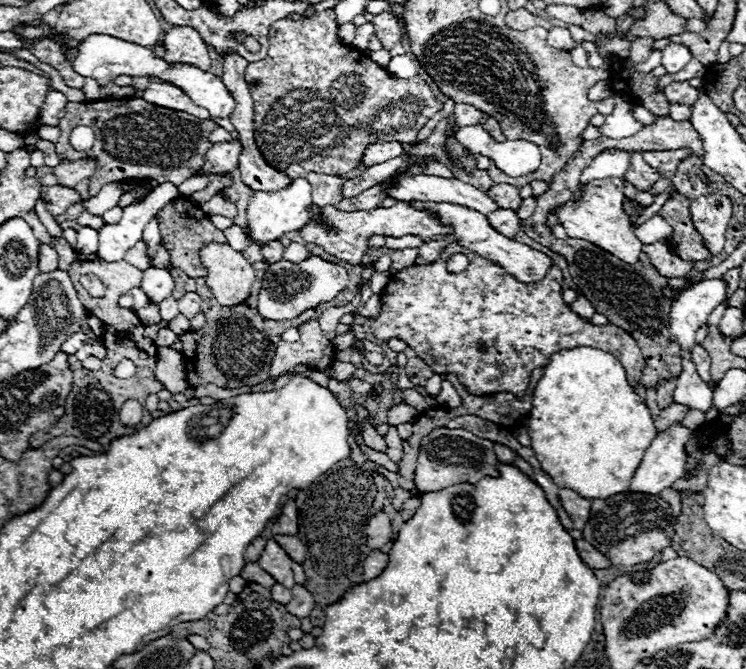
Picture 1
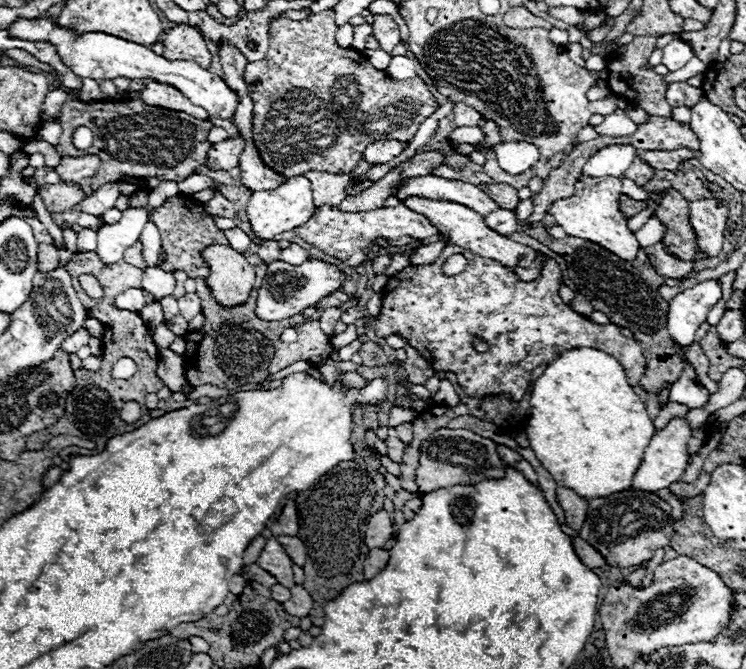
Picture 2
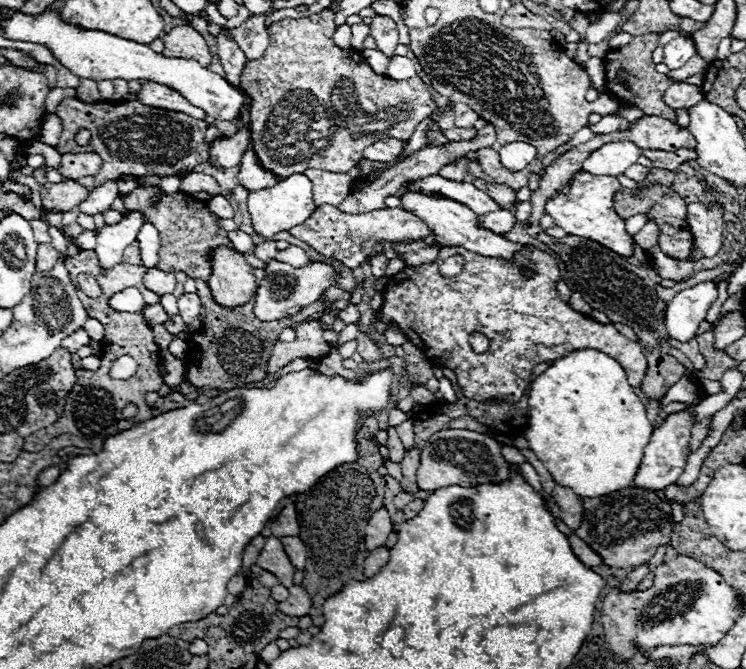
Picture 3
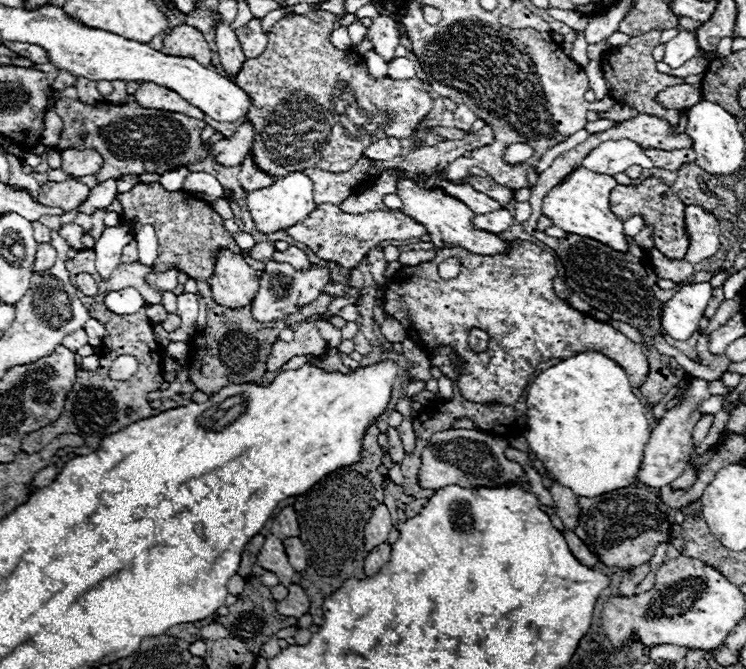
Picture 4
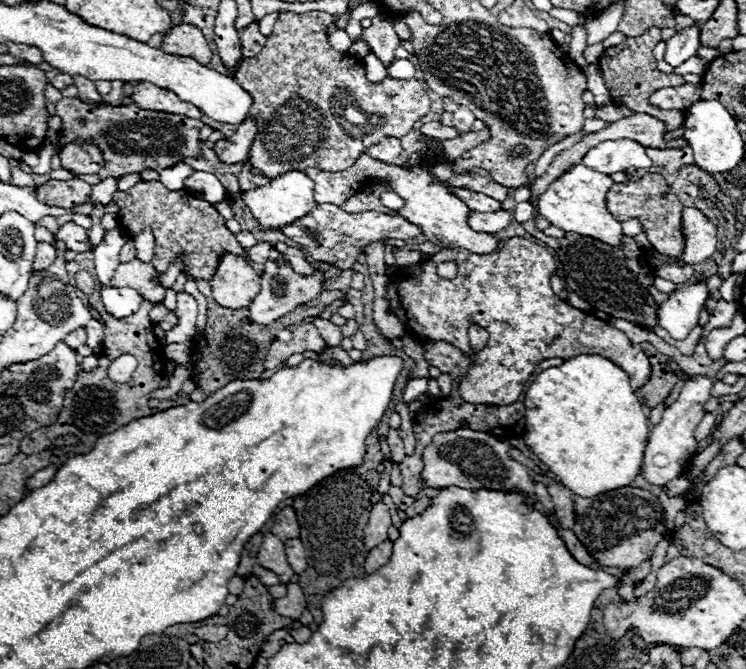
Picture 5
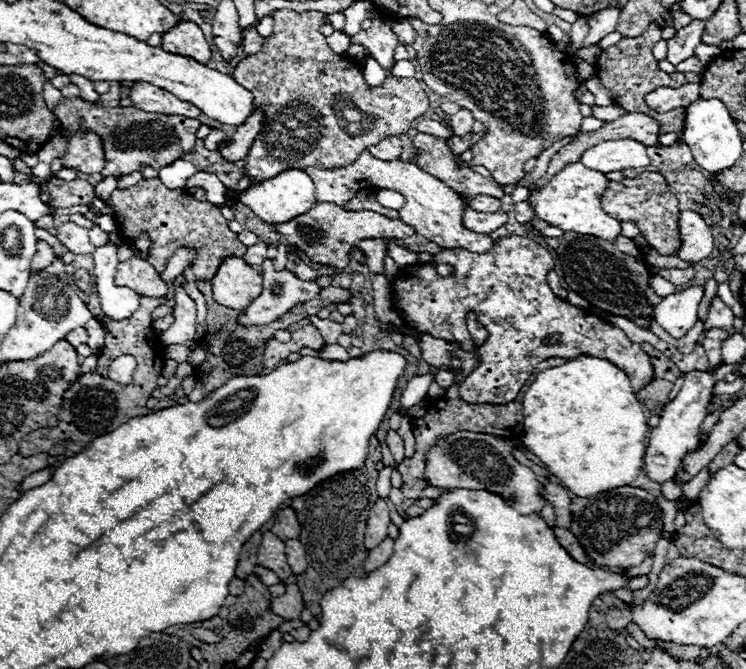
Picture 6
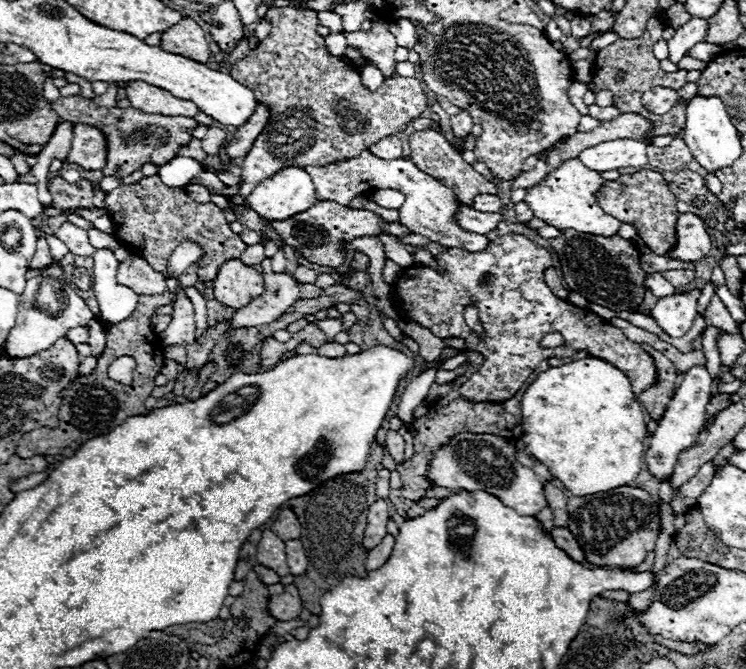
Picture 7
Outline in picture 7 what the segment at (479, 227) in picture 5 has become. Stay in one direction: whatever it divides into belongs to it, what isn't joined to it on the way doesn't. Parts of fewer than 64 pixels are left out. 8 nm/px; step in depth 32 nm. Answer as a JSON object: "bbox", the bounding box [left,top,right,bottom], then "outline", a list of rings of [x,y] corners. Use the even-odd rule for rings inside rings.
{"bbox":[458,206,506,234],"outline":[[[462,206],[458,212],[460,226],[464,230],[476,232],[476,234],[486,234],[486,232],[498,228],[498,224],[504,220],[506,220],[506,216],[502,212],[478,212],[468,206]]]}

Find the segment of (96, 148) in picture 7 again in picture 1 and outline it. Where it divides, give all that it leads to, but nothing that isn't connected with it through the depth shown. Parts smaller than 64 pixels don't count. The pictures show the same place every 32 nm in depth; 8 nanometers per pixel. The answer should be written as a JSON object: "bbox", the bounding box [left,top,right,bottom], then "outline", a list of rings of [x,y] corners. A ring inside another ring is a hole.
{"bbox":[52,160,96,188],"outline":[[[82,160],[82,162],[74,162],[74,164],[62,162],[56,168],[52,168],[52,174],[56,176],[58,184],[76,188],[78,182],[82,182],[84,178],[90,178],[94,174],[94,168],[96,168],[94,160]]]}

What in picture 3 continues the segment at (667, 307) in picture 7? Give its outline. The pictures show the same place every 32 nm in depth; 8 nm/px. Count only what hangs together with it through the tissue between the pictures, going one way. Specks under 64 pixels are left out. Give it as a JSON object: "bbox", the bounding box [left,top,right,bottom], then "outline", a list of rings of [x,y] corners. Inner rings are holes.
{"bbox":[666,280,718,342],"outline":[[[712,280],[678,292],[666,308],[666,330],[670,338],[690,342],[698,330],[698,324],[706,320],[706,312],[716,298],[718,286]]]}

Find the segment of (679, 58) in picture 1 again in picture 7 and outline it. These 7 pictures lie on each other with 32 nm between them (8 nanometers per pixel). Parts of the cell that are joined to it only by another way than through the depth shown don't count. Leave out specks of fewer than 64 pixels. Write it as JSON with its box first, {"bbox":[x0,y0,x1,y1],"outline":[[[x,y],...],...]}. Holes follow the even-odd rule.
{"bbox":[668,18,708,64],"outline":[[[692,18],[688,24],[678,28],[674,38],[668,40],[668,52],[670,52],[668,60],[678,64],[682,58],[686,58],[692,46],[706,36],[706,30],[708,30],[708,20],[704,18]]]}

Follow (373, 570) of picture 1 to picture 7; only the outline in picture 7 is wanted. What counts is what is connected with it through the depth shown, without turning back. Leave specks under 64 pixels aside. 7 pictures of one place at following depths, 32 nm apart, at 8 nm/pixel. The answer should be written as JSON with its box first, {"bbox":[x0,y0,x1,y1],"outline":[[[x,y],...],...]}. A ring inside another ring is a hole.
{"bbox":[366,534,394,572],"outline":[[[386,534],[384,536],[384,540],[376,546],[376,548],[372,548],[372,550],[368,550],[368,558],[366,558],[366,570],[368,572],[372,572],[372,570],[376,570],[376,568],[380,568],[388,558],[390,558],[390,554],[392,554],[392,548],[394,548],[394,536],[390,536],[390,534]]]}

